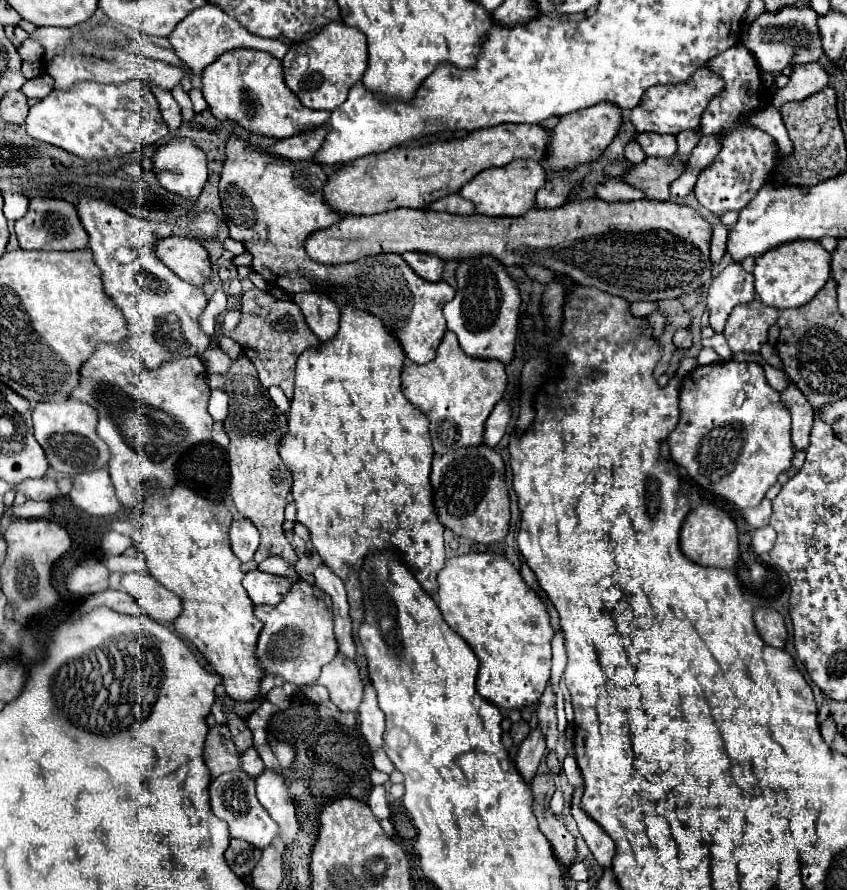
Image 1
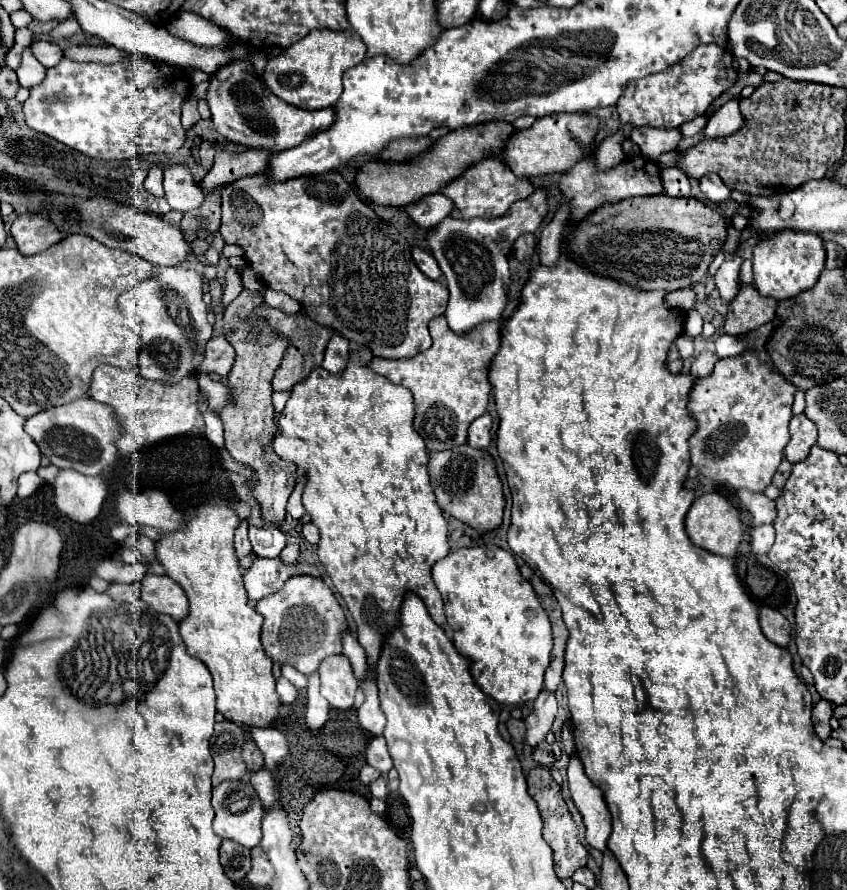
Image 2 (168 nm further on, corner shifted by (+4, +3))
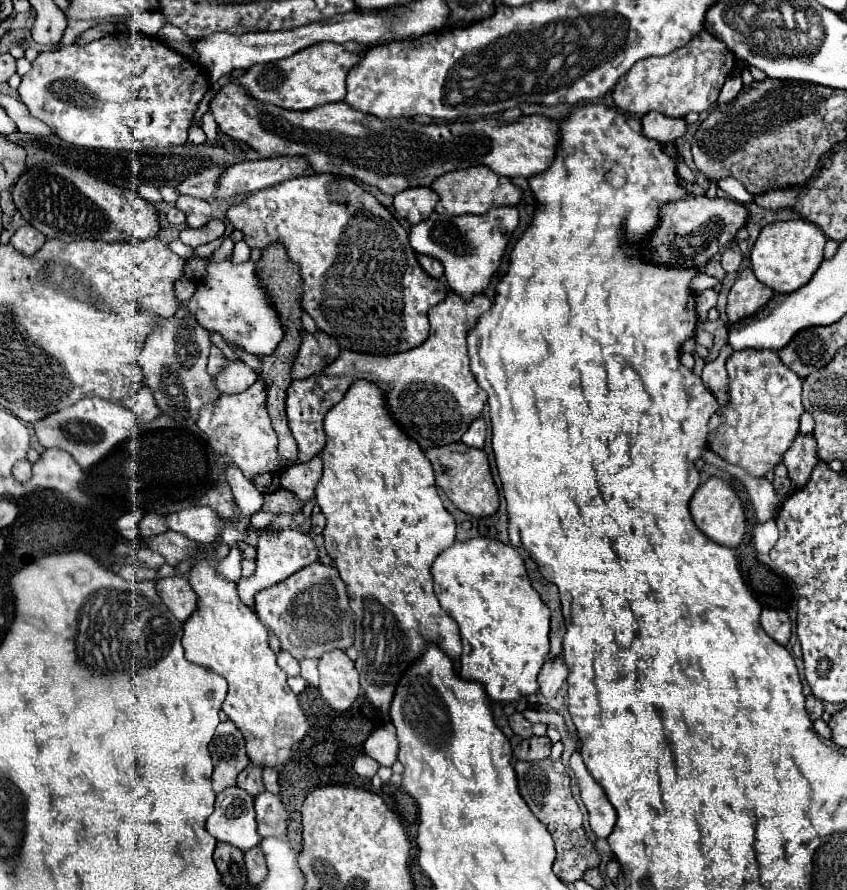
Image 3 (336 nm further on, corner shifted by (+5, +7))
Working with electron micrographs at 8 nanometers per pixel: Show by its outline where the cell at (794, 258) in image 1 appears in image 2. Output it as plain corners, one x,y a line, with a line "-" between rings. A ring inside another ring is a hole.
780,229
768,237
762,237
754,247
754,285
762,295
774,299
792,299
802,291
808,291
816,285
824,269
824,241
816,233

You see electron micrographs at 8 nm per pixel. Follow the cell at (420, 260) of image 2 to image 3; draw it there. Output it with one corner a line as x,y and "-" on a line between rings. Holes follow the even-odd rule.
417,255
417,259
419,259
419,263
421,263
421,267
431,275
431,277
441,277
443,275
443,265
437,261
437,259
433,259
433,257
429,257
429,255

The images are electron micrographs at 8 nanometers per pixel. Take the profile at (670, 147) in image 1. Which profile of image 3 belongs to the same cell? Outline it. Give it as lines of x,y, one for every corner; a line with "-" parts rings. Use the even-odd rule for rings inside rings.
647,113
641,117
641,131
647,139
659,143
673,143
685,133
685,119
673,119
659,113

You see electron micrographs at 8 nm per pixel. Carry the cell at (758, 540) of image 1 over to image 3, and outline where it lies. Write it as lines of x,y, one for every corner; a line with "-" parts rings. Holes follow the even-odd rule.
767,521
763,525
757,525
753,531
754,546
759,553
769,553
771,547
777,543
777,539
779,539
779,531
777,531
775,521

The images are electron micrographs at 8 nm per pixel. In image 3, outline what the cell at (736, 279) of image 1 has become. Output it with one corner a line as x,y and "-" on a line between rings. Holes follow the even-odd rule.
729,247
721,255
721,265
723,265
725,273
737,273
739,267
741,267
741,261
743,261
743,255
737,247

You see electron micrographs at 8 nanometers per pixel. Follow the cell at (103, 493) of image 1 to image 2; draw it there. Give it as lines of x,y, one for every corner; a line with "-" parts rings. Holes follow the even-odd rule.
60,469
52,487
54,505
76,523
90,523
98,517
108,493
104,477
88,477
74,469

